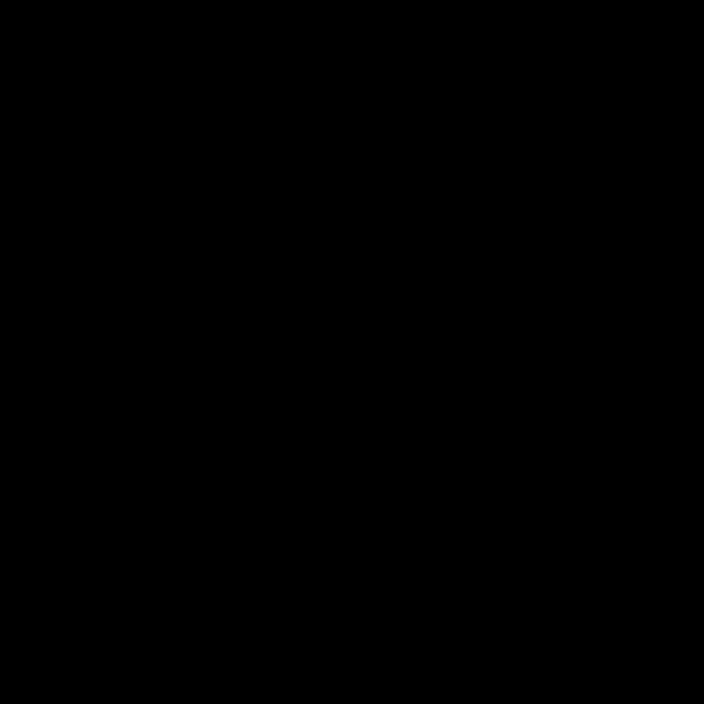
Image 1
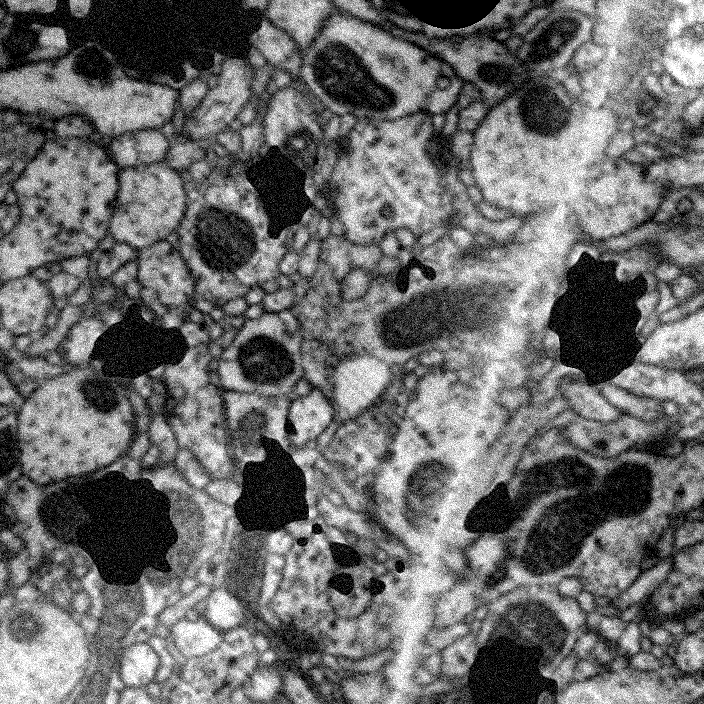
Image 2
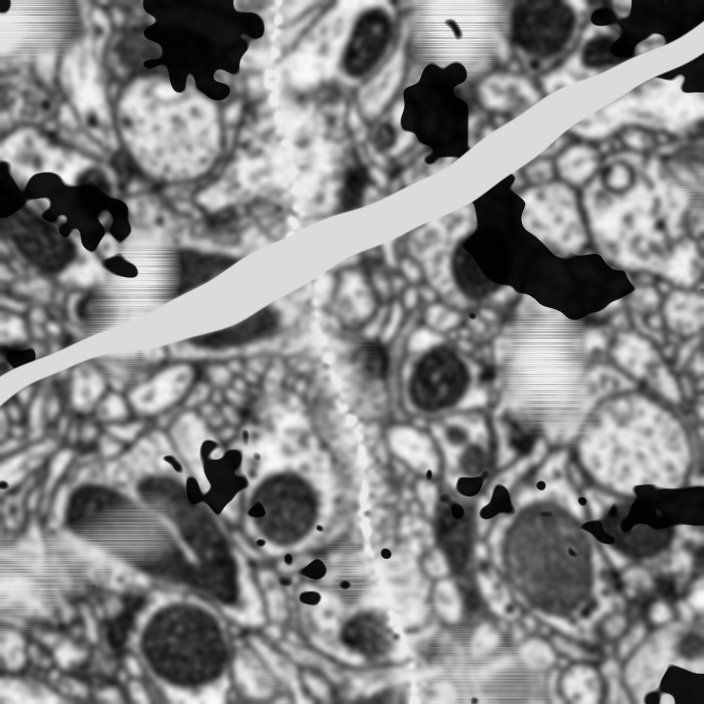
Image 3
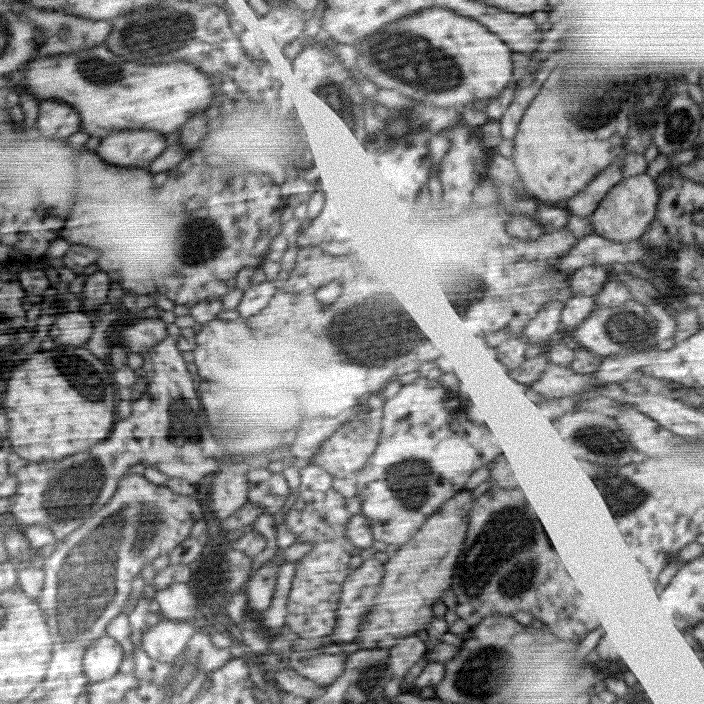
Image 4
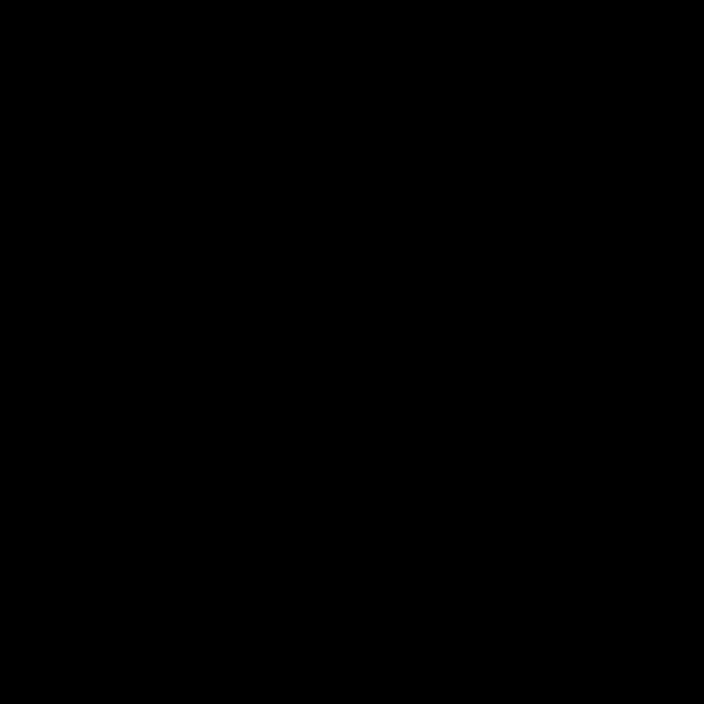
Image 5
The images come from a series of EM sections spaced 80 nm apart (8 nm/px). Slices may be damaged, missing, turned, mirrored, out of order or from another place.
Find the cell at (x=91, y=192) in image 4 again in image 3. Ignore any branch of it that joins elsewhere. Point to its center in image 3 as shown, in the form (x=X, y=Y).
(x=544, y=216)

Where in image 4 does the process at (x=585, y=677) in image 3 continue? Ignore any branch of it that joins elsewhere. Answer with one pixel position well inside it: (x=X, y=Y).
(x=103, y=660)

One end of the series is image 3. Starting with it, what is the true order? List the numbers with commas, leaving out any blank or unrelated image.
3, 2, 4

